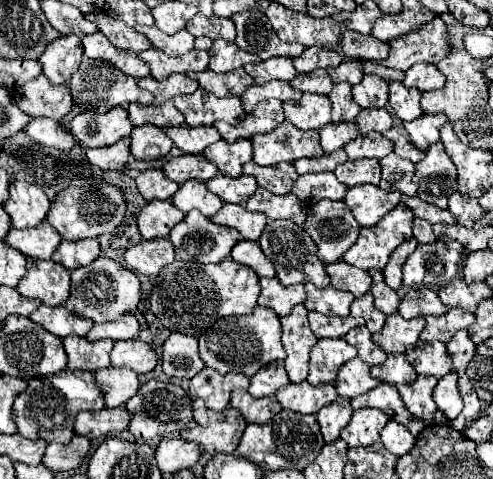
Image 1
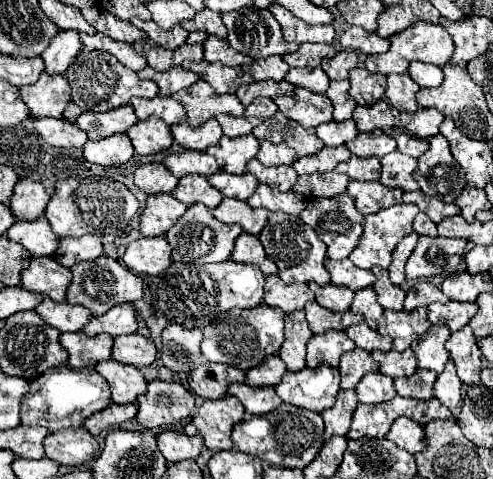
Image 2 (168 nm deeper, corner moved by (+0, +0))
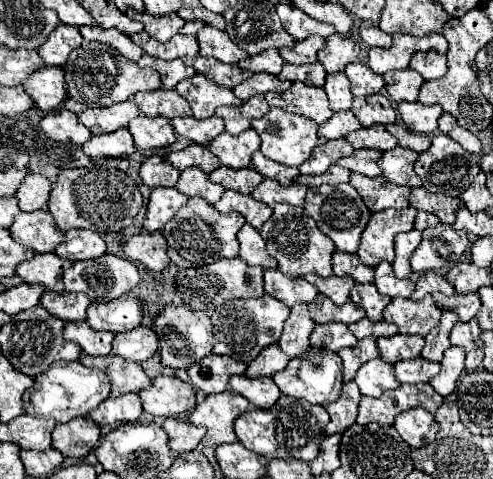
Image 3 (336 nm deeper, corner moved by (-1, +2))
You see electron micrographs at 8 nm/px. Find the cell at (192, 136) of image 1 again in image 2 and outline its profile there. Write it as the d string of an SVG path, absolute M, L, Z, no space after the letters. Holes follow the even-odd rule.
M207 120L197 128L191 128L189 124L173 124L171 134L181 146L189 150L205 150L219 142L221 126L215 120Z

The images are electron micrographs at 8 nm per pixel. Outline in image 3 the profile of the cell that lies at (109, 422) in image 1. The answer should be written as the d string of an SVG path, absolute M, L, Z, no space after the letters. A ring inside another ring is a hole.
M126 394L120 398L106 398L94 412L90 412L90 418L96 420L100 426L120 426L126 422L136 422L142 414L142 402L138 394Z

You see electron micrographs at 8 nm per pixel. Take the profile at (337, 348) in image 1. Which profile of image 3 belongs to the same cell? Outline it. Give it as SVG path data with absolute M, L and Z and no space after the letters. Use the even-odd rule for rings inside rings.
M328 322L328 324L318 324L310 336L310 344L316 348L326 348L332 352L338 352L346 346L356 346L356 338L348 330L346 324L342 322Z

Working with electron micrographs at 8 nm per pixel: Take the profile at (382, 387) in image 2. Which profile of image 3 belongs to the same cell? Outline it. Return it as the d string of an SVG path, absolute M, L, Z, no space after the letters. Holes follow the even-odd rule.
M374 358L356 372L356 384L364 396L378 398L390 388L398 388L398 380L394 376L394 366L384 362L382 358Z

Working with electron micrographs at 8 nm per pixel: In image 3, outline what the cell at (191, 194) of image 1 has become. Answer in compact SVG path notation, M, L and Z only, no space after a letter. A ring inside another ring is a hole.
M186 168L180 174L176 190L182 192L182 194L186 194L186 196L200 196L208 204L218 202L220 196L224 194L224 186L218 186L218 184L210 182L208 174L202 172L200 168Z

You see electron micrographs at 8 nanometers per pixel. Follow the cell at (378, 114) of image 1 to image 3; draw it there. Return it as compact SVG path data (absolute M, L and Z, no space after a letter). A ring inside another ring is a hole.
M372 94L372 96L354 98L350 110L360 120L362 126L394 124L396 122L396 110L392 108L390 100L384 94Z

